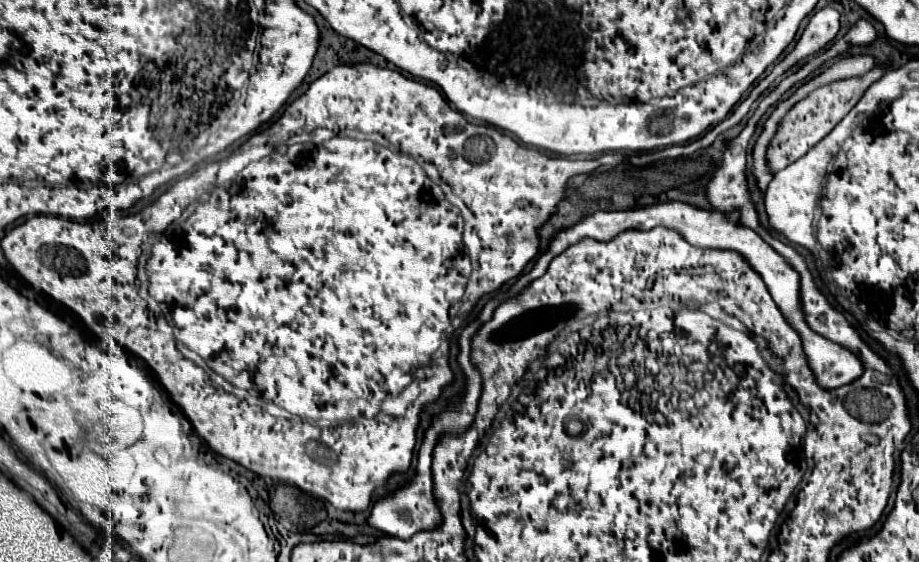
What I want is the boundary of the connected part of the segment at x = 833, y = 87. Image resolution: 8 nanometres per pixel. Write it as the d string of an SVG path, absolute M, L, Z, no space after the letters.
M873 67L865 77L859 79L845 79L845 81L835 81L829 83L825 87L815 89L807 99L803 99L803 103L799 101L783 119L779 133L775 135L769 151L767 151L767 159L771 161L771 167L775 171L781 171L783 167L787 167L789 163L797 161L801 155L805 155L815 143L819 143L853 107L855 103L863 97L865 89L877 81L883 75L883 69Z

